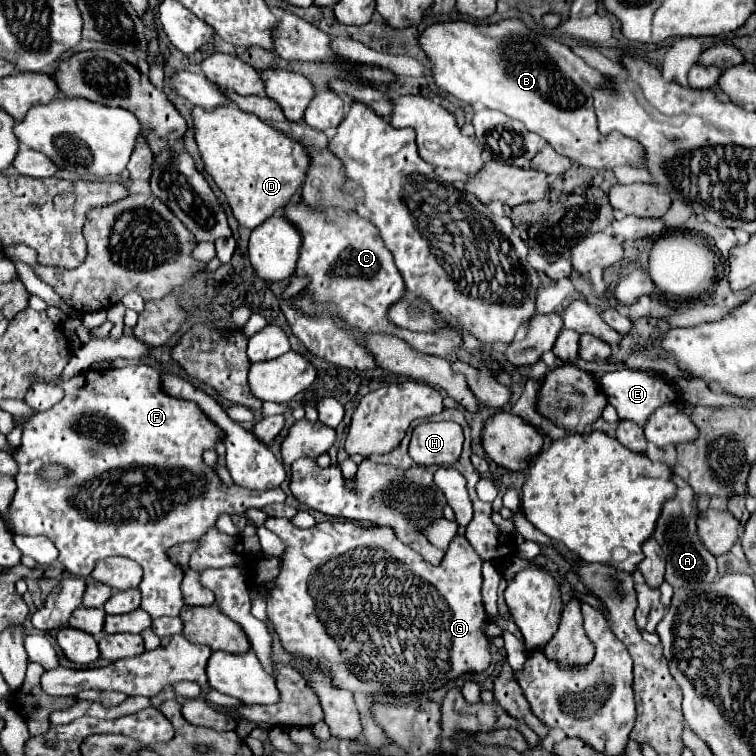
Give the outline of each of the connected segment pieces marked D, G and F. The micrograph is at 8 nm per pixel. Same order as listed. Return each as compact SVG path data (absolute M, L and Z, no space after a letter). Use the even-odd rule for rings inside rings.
M219 105L217 109L211 109L211 111L193 107L191 119L193 119L193 127L195 127L195 141L197 141L201 159L205 163L205 171L213 177L215 185L227 197L229 207L231 207L235 219L239 221L239 225L243 225L247 229L255 229L263 221L267 221L277 209L281 209L289 203L289 199L295 195L295 191L303 183L305 171L309 167L309 155L297 141L293 141L285 133L269 127L257 115L241 111L237 105L233 105L233 107Z
M269 517L265 527L287 545L285 557L281 557L281 573L267 601L267 615L285 651L303 659L309 657L337 689L361 691L365 695L381 691L423 695L441 689L447 677L483 673L489 667L489 639L481 633L481 623L487 621L481 599L483 561L465 537L455 537L441 565L435 567L385 527L357 525L353 521L323 521L301 529L289 519L277 517Z
M129 365L129 367L121 367L121 369L115 369L115 367L109 367L109 369L101 369L101 371L95 371L95 369L89 369L81 375L75 375L73 379L69 381L57 381L59 387L65 389L65 397L61 399L61 403L53 405L51 409L43 411L43 413L37 413L33 417L29 417L25 421L25 427L23 427L23 441L21 441L21 447L15 451L15 461L19 463L19 473L15 477L17 481L17 491L13 495L13 501L5 513L5 521L11 525L13 533L15 535L45 535L49 537L55 547L59 549L59 563L73 575L77 577L87 577L95 563L99 559L105 559L105 557L111 557L111 555L121 555L121 557L127 557L127 559L133 559L141 565L143 569L143 579L141 579L141 585L139 585L139 591L141 591L141 609L145 609L153 619L155 617L163 617L163 615L179 615L181 609L183 609L183 597L181 597L181 579L183 579L183 569L173 565L169 561L169 555L167 555L167 549L171 549L173 545L179 545L179 543L185 543L185 541L195 541L197 537L201 537L201 533L205 533L205 529L213 527L217 517L221 513L229 513L229 515L241 515L247 507L265 507L265 505L271 505L271 503L283 503L287 499L285 491L281 487L277 489L269 489L261 493L261 491L255 491L255 489L246 489L243 487L225 487L219 479L219 475L211 469L207 469L203 465L203 453L209 451L209 449L215 449L215 445L219 443L221 439L221 429L215 421L211 421L203 409L195 403L195 401L185 401L185 399L177 399L177 397L169 397L161 391L159 387L159 371L151 365ZM45 463L61 463L65 465L69 471L71 471L71 477L67 477L65 481L61 481L59 485L47 485L47 483L41 483L39 479L39 469L45 465ZM147 469L151 469L151 473L155 473L155 483L153 479L147 477Z

